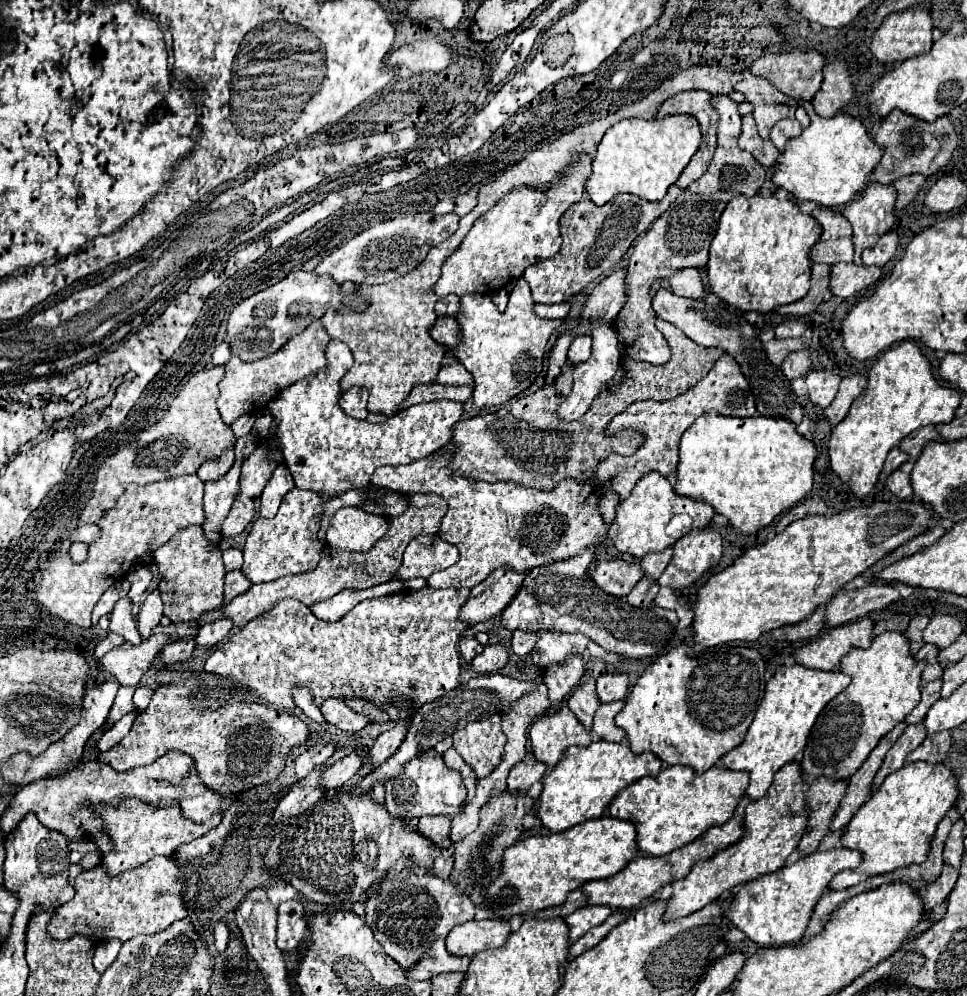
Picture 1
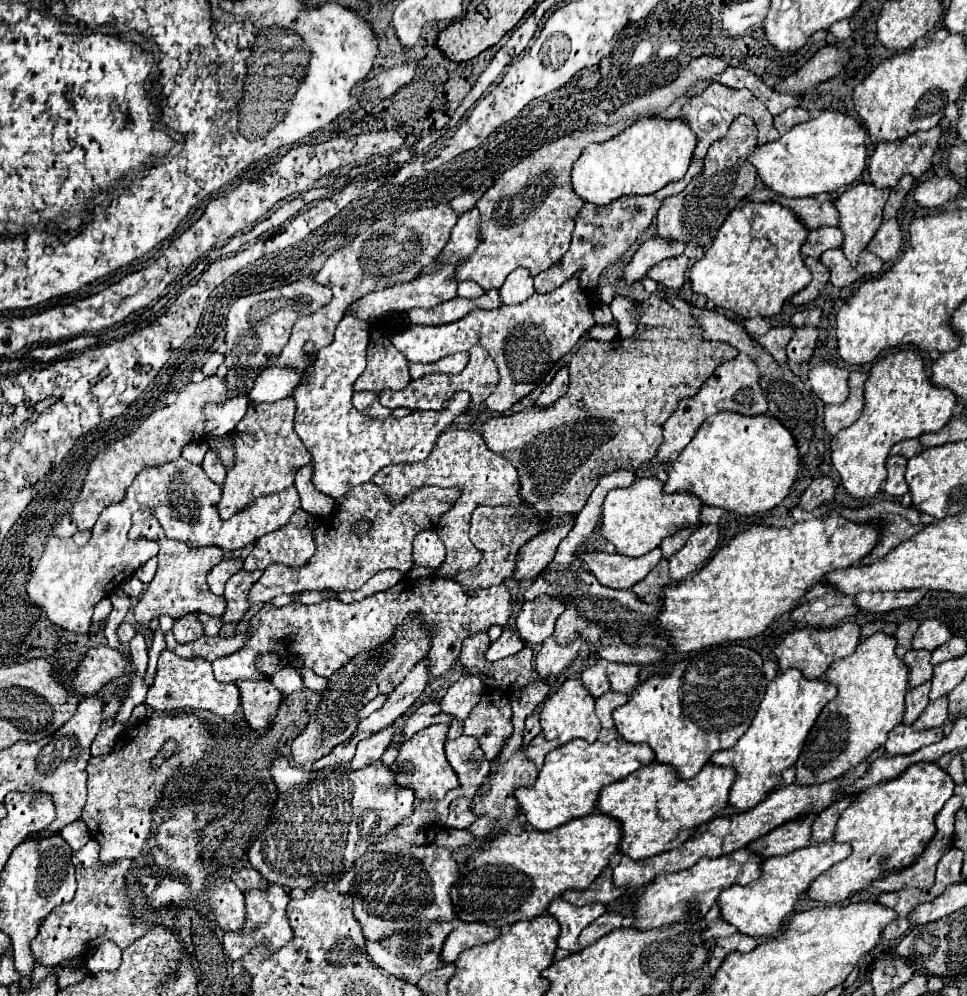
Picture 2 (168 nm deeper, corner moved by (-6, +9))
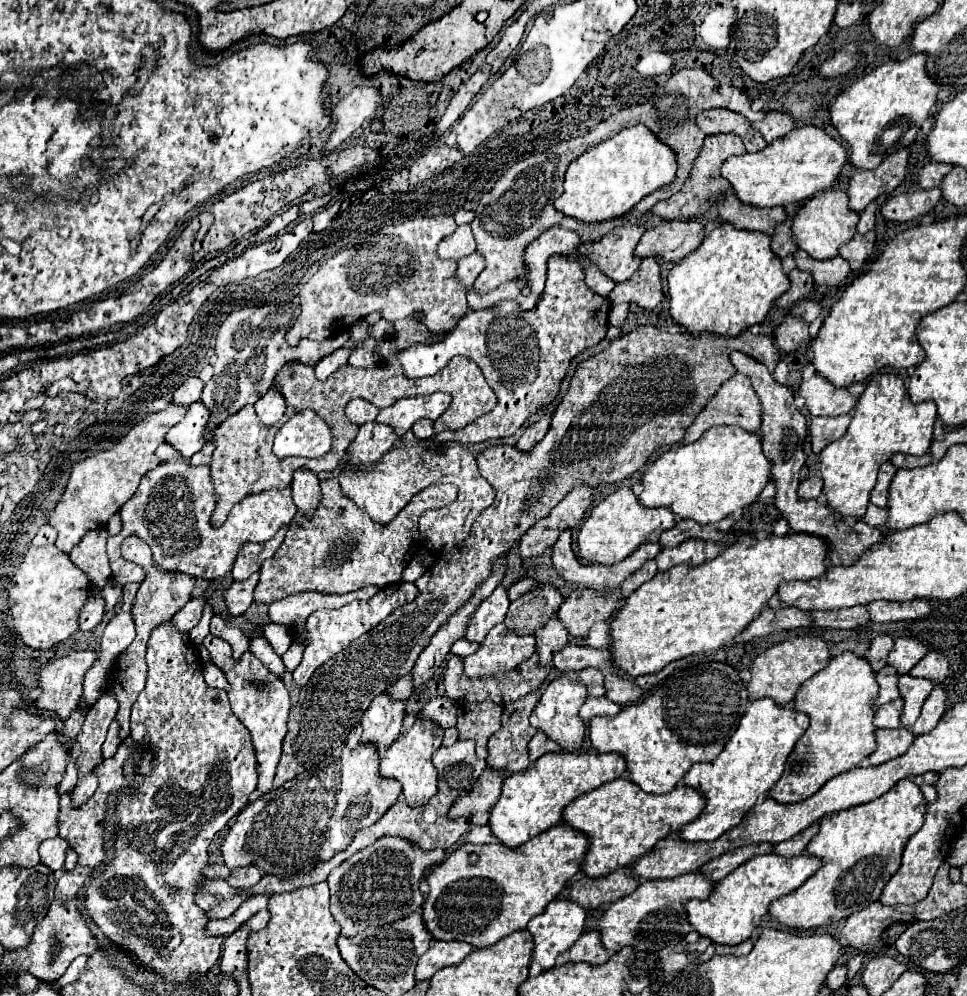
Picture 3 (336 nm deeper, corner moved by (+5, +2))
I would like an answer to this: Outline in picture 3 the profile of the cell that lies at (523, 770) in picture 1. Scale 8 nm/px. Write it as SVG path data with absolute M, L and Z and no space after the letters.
M537 732L529 742L529 762L533 764L537 758L541 758L547 752L559 752L559 746L553 740L549 740L543 732Z

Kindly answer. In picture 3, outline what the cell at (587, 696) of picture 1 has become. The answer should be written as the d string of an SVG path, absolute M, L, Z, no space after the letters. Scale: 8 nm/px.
M585 668L579 672L579 680L587 686L589 696L603 696L603 672L597 668Z

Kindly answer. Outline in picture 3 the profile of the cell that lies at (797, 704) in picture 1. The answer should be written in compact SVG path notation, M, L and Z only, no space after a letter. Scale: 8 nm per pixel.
M771 698L753 700L747 708L737 732L725 744L723 752L713 762L693 764L683 778L685 784L697 788L707 798L707 808L701 816L689 824L685 824L679 832L679 838L699 842L699 840L715 840L723 832L737 826L743 816L757 804L759 796L769 792L783 774L787 756L793 746L801 738L801 734L809 726L809 716L805 712L795 710L793 706L781 706Z

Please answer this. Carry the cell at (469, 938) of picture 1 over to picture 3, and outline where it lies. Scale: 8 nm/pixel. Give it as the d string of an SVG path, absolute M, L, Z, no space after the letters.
M435 940L431 944L431 948L419 958L415 978L417 980L429 980L437 970L441 970L443 966L459 964L471 952L473 952L473 946L467 944L467 942L455 942L455 940L443 942L443 940Z

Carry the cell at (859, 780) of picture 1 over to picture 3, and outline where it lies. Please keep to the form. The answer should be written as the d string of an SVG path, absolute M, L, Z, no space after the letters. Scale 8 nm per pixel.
M819 822L813 824L813 826L809 826L809 828L803 830L803 832L799 832L799 834L793 836L791 840L779 842L779 844L775 846L775 854L781 854L781 856L799 856L799 854L803 854L805 848L807 848L807 844L811 842L811 838L817 836L817 832L819 832Z

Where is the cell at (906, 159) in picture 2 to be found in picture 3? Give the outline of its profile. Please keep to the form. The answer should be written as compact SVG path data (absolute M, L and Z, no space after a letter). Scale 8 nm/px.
M909 148L887 156L875 170L855 170L849 182L849 206L855 212L863 212L865 206L879 194L891 194L905 180Z

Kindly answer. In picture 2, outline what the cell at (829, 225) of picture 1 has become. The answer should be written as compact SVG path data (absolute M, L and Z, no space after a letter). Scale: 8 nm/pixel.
M776 195L772 201L788 207L794 211L794 215L804 223L808 229L818 229L820 225L838 225L838 211L832 203L824 201L820 203L814 197L804 197L804 199L786 199L782 195Z

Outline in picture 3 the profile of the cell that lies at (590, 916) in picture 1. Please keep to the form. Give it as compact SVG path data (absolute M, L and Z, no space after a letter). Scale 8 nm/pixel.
M553 900L547 908L535 916L527 930L533 934L535 950L533 960L545 970L557 964L557 958L565 954L575 940L583 934L585 910L569 900Z

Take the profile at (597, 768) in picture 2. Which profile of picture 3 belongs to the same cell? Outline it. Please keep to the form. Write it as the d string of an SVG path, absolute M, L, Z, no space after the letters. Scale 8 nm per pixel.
M555 752L541 756L531 768L511 774L503 782L503 792L491 810L489 826L505 846L521 846L543 830L557 826L563 820L563 810L577 796L595 790L597 786L619 778L617 768L625 768L621 754L585 754L585 752Z

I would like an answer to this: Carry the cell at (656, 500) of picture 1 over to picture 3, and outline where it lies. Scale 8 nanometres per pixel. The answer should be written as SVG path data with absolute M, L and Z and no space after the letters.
M619 488L599 502L579 530L579 554L597 564L619 564L633 554L641 544L657 542L661 532L675 526L675 516L667 508L643 506L631 488Z

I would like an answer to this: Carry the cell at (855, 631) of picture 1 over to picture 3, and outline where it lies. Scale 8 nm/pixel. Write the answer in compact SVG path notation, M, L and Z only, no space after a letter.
M797 636L795 640L787 640L787 642L781 642L781 644L775 644L771 648L767 648L763 654L759 654L755 660L753 660L753 666L751 666L751 682L747 686L749 690L749 696L751 700L755 698L763 698L763 696L769 696L773 698L775 702L779 704L789 704L799 686L809 680L813 674L817 674L819 670L823 670L831 660L831 654L829 654L829 644L823 640L823 638L811 638L811 636Z

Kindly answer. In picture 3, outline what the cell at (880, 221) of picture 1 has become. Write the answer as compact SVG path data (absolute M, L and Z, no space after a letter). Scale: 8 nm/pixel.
M819 192L809 202L801 206L797 216L793 218L793 236L801 250L817 260L829 260L839 254L839 248L847 244L857 234L859 214L849 208L847 192Z

